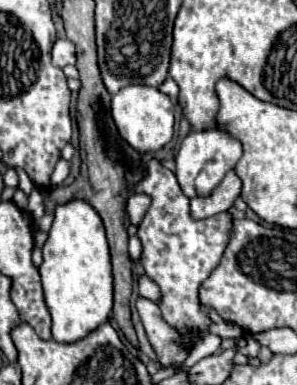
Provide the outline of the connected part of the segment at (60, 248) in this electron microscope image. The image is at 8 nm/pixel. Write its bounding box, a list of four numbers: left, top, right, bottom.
[40,199,113,343]

